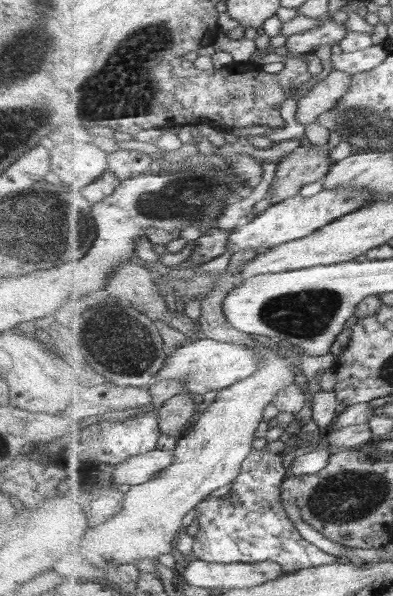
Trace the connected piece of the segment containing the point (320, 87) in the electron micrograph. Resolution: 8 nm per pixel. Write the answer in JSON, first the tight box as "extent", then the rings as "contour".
{"extent":[298,70,352,127],"contour":[[[340,70],[332,71],[328,77],[318,82],[300,99],[298,122],[305,127],[318,119],[318,115],[334,109],[338,101],[350,91],[352,76]]]}

